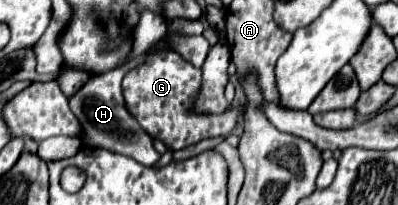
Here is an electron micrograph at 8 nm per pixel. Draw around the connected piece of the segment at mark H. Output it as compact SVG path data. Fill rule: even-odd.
M145 55L133 59L131 63L127 63L123 67L117 67L115 71L93 75L87 81L87 85L77 95L73 95L69 99L69 105L71 105L71 111L75 113L75 117L81 123L81 129L83 129L81 131L81 141L85 145L107 149L107 151L131 157L131 159L135 159L141 165L151 167L159 159L159 153L153 147L153 137L127 111L127 105L125 105L125 99L123 99L123 91L121 91L121 79L123 79L123 75L129 69L133 69L135 65L143 63L143 59L145 59Z

